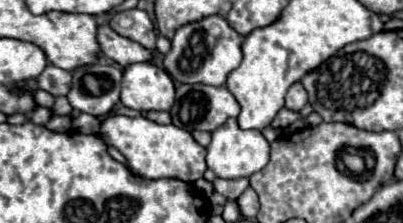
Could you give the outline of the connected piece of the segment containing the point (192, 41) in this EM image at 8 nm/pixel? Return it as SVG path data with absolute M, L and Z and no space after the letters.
M209 16L199 22L185 24L177 30L175 38L171 40L171 50L165 56L163 64L173 80L183 84L211 84L221 86L227 82L227 76L241 64L241 42L243 38L227 24L221 16Z

